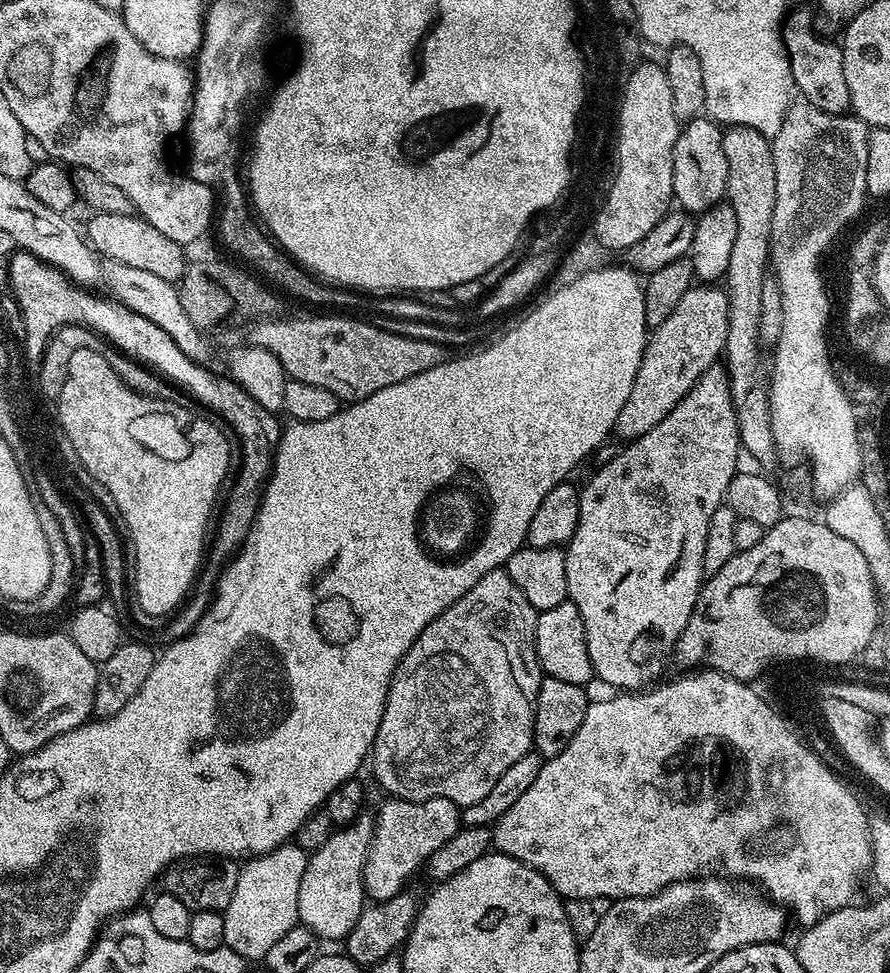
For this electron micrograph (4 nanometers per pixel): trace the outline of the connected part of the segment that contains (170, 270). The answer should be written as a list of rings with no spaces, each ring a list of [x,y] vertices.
[[[98,212],[91,218],[93,220],[88,224],[88,232],[86,228],[86,239],[105,261],[134,266],[138,270],[158,274],[158,278],[166,278],[173,282],[179,281],[184,274],[186,259],[184,260],[185,249],[182,245],[166,238],[166,234],[154,230],[154,226],[150,226],[150,222],[141,220],[139,215]]]

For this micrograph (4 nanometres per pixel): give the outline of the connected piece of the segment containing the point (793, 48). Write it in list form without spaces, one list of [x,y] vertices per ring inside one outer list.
[[[798,8],[789,11],[782,25],[784,47],[788,50],[788,61],[797,93],[818,110],[826,110],[830,114],[847,113],[851,109],[851,100],[843,69],[842,47],[835,39],[825,38],[817,31],[814,27],[813,13]]]

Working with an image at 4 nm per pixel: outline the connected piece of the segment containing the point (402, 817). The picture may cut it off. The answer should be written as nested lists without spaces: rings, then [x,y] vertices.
[[[430,798],[429,800],[397,800],[385,799],[385,804],[374,812],[372,826],[372,844],[368,847],[368,857],[364,863],[364,890],[367,899],[372,902],[389,900],[409,887],[408,879],[416,871],[423,869],[429,858],[438,850],[438,846],[446,846],[450,838],[462,827],[462,809],[460,805],[450,802],[450,798]]]

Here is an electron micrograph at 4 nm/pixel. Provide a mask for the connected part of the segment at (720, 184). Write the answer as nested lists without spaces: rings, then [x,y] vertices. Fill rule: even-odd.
[[[697,118],[687,121],[678,134],[678,142],[674,146],[674,174],[672,175],[672,195],[675,203],[683,211],[699,214],[725,199],[728,191],[728,167],[726,166],[726,150],[722,150],[724,132],[721,125],[711,118]]]

